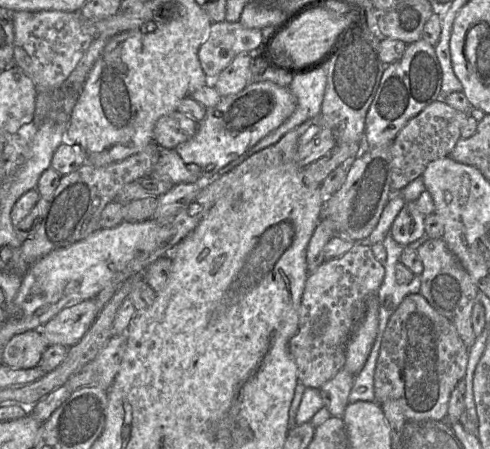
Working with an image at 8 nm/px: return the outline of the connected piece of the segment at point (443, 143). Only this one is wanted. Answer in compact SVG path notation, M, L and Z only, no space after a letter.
M439 98L410 119L391 144L391 190L401 191L421 176L430 162L449 156L461 138L461 128L467 116L468 113L452 108Z

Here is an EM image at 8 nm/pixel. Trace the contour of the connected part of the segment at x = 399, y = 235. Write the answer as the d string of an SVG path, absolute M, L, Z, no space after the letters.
M416 201L405 202L391 226L390 234L402 246L418 240L425 234L425 215L423 215Z

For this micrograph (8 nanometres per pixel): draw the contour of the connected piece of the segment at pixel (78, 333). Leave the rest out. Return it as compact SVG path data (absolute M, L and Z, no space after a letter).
M94 299L80 301L62 309L40 330L49 346L61 344L69 348L81 340L99 312Z

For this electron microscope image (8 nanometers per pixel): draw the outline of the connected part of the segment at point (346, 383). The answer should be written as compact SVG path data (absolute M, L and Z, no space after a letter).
M341 369L320 387L324 407L328 409L332 416L343 417L349 404L349 394L353 387L355 376L345 369Z

